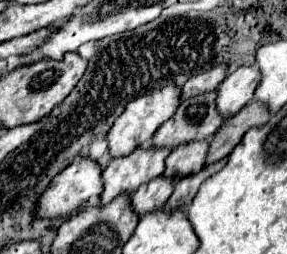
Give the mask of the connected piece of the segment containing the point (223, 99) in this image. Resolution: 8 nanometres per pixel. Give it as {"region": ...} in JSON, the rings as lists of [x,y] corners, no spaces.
{"region":[[[240,66],[230,72],[216,90],[216,108],[224,118],[236,114],[252,96],[258,86],[260,72],[256,66]]]}

